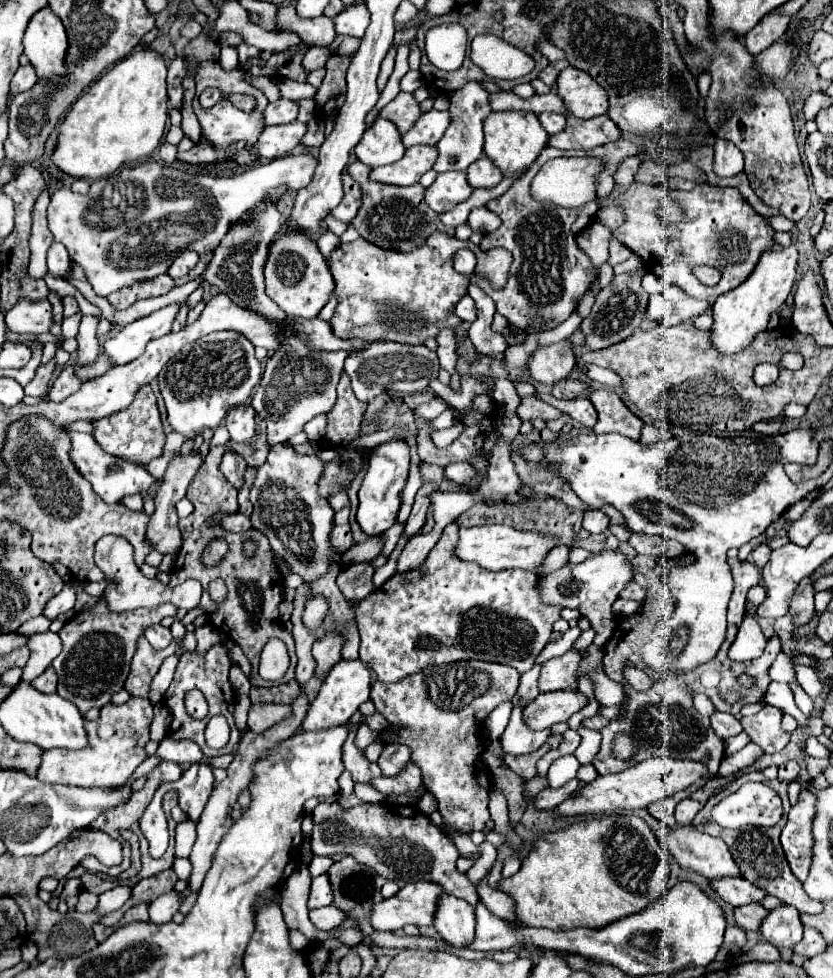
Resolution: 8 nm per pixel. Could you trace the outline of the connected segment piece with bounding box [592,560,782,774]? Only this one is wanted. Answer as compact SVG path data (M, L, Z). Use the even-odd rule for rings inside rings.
M734 560L730 562L731 574L734 576L734 592L732 592L732 598L728 603L728 636L726 636L726 642L722 644L720 652L716 658L712 658L710 662L706 662L704 666L700 666L698 670L692 670L688 674L682 674L682 676L676 676L676 678L670 678L670 680L658 680L656 684L652 684L646 692L638 692L638 690L628 690L628 700L624 702L624 714L616 720L612 720L606 728L600 730L602 734L602 746L600 746L600 752L596 754L596 758L592 760L594 768L598 774L614 774L614 772L622 772L626 768L630 768L632 764L636 762L642 762L644 758L650 758L650 756L670 756L670 758L690 758L690 760L696 760L696 762L704 762L708 766L708 770L714 774L718 772L718 766L720 766L720 760L724 758L724 750L722 750L722 740L712 732L710 728L710 718L702 718L694 706L692 706L692 694L706 694L712 704L720 710L720 712L730 712L730 714L736 714L740 710L740 702L736 704L728 704L724 702L724 694L726 692L738 692L742 694L742 698L748 698L748 702L758 702L760 696L766 692L768 684L770 684L770 676L768 676L768 668L770 664L774 662L774 658L782 652L782 642L778 636L774 636L766 642L766 648L764 654L756 660L748 660L748 662L734 662L728 658L728 648L730 644L734 642L736 638L736 632L738 632L738 626L742 624L742 618L744 618L744 600L746 600L746 592L758 584L760 576L758 576L758 568L744 560ZM742 672L748 672L750 676L756 678L756 686L750 688L750 692L746 688L742 688L738 682L736 682L736 676L742 674ZM618 730L626 730L630 736L634 736L634 740L638 742L638 756L622 762L622 760L614 760L610 756L610 746L612 746L612 738Z

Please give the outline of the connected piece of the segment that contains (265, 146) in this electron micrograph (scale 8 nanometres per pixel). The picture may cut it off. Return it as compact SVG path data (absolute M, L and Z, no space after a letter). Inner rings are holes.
M290 122L290 124L282 124L282 126L266 126L256 144L256 154L266 160L288 156L302 142L306 130L308 128L302 122Z

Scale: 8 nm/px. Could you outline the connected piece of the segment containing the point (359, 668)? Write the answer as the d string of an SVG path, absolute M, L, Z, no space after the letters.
M342 658L338 664L332 666L326 680L322 682L316 700L308 708L308 714L306 714L306 718L302 722L302 728L304 730L320 730L320 728L346 724L348 718L358 710L358 706L368 700L370 678L372 678L370 664L362 662L360 658L356 658L356 660L344 660Z

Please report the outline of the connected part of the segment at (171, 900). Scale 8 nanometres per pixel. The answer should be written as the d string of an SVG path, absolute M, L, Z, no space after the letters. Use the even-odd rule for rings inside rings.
M170 890L150 904L150 920L156 924L168 922L168 920L172 920L174 912L178 912L178 908L180 908L178 890Z

